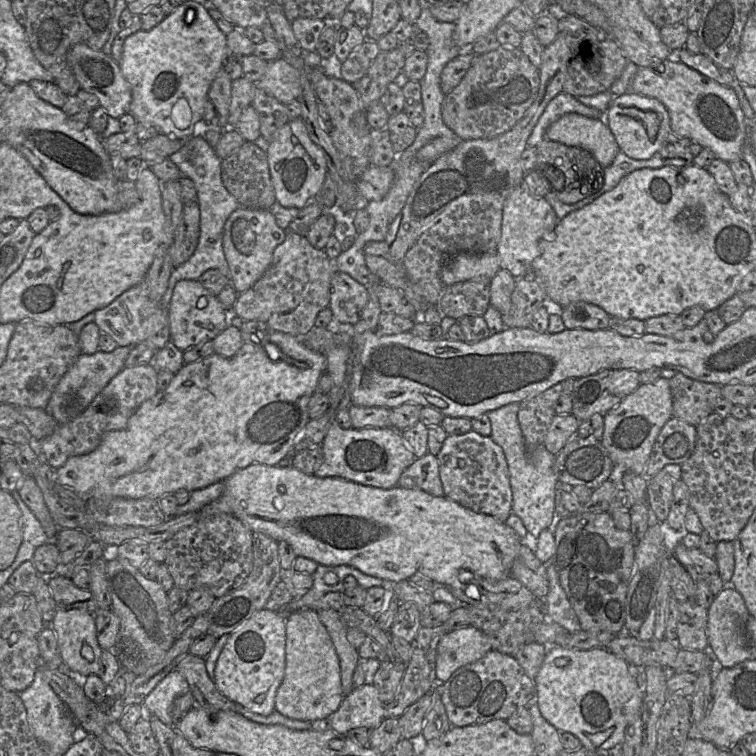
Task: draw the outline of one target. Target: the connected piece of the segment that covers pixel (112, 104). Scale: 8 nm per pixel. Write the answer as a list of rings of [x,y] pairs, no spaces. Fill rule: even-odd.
[[[77,43],[67,53],[67,61],[77,79],[80,89],[97,96],[100,106],[116,119],[129,113],[132,100],[132,89],[124,78],[119,65],[102,50],[93,50],[83,43]]]

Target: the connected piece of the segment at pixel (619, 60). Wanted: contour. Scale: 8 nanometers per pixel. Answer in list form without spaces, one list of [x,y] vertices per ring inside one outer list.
[[[612,39],[581,45],[578,54],[569,62],[563,92],[579,97],[609,91],[627,63],[622,50]]]

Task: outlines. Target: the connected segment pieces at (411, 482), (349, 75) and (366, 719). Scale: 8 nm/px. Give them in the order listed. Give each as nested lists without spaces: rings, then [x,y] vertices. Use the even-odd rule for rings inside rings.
[[[427,453],[420,458],[416,458],[403,471],[397,486],[408,489],[421,489],[433,496],[444,496],[437,457]]]
[[[364,41],[341,63],[341,79],[350,84],[356,83],[366,74],[379,52],[377,41]]]
[[[363,684],[345,694],[340,707],[330,714],[326,721],[335,732],[346,735],[355,728],[377,728],[385,719],[385,704],[377,688]]]

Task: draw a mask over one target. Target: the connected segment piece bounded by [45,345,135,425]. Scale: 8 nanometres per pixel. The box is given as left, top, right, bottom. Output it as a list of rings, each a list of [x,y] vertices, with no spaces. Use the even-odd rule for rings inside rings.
[[[118,346],[112,352],[99,350],[91,355],[80,354],[56,385],[45,410],[59,425],[79,416],[103,388],[125,367],[125,361],[134,346]]]

